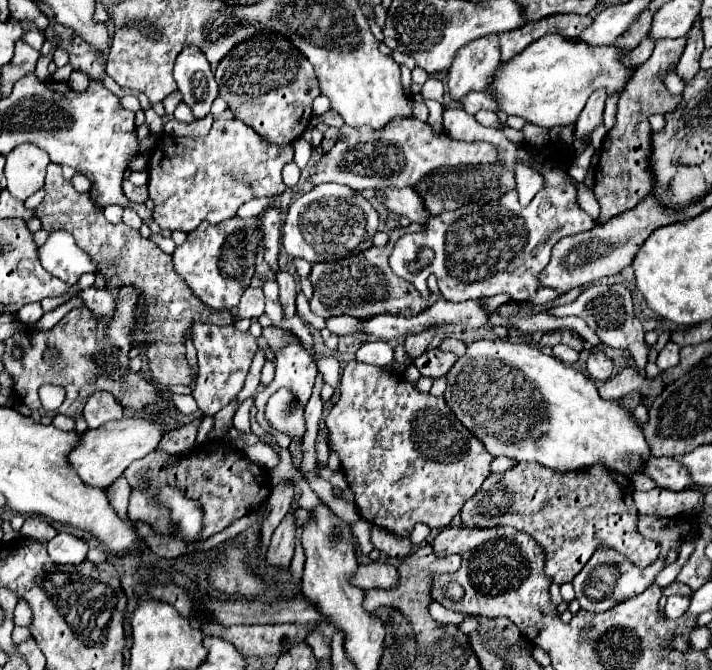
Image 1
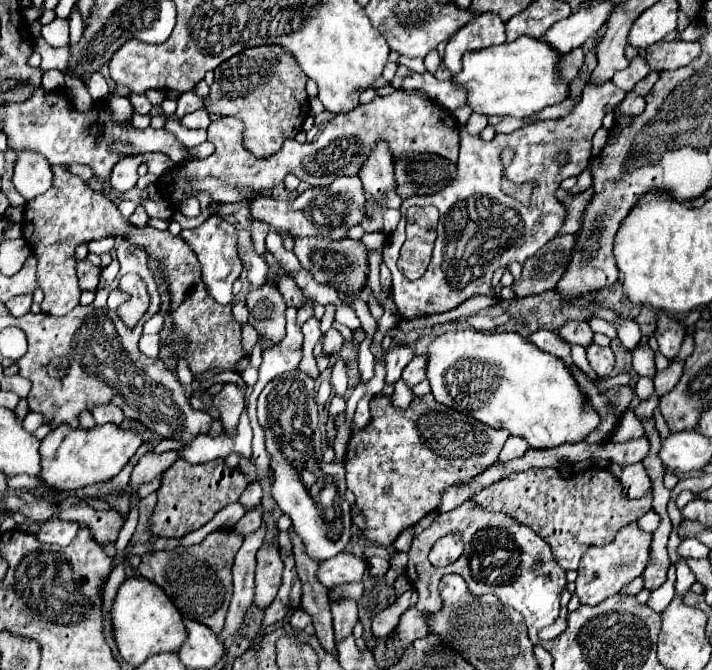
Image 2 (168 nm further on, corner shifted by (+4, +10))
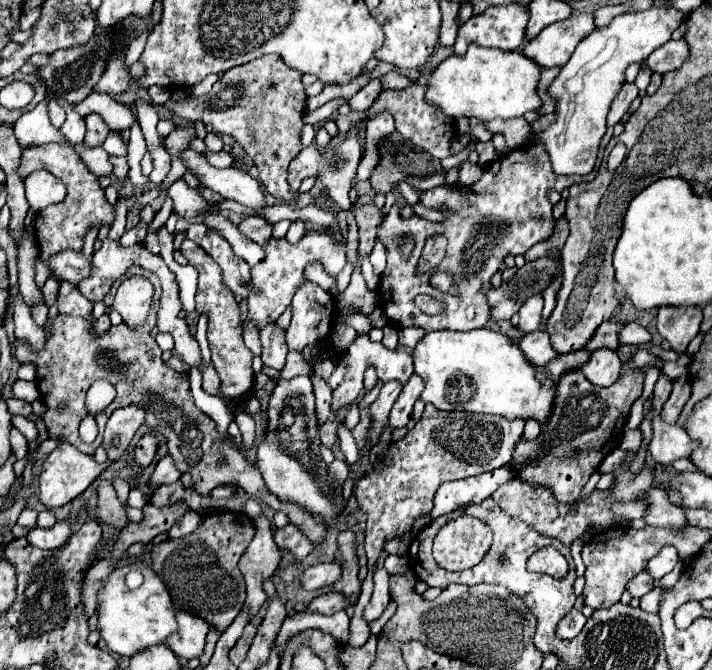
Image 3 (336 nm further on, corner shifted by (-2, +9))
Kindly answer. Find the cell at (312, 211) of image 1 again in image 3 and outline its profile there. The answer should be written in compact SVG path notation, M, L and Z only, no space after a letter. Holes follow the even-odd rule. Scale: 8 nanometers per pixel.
M192 149L182 151L182 161L186 169L206 187L220 193L224 199L234 199L240 205L260 209L266 205L266 195L262 185L250 177L246 171L240 171L236 167L228 169L216 169L208 165L206 157L202 153L196 153Z

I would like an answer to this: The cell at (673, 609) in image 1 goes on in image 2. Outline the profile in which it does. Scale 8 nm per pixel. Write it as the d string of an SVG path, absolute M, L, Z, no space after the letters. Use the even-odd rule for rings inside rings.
M676 562L676 584L674 584L676 596L686 594L694 582L696 582L696 578L694 578L692 570L684 562Z

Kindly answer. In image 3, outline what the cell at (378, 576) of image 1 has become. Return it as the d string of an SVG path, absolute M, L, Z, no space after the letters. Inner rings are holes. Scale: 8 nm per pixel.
M318 563L314 567L308 567L298 581L304 591L316 591L334 585L340 579L340 573L342 569L338 563Z

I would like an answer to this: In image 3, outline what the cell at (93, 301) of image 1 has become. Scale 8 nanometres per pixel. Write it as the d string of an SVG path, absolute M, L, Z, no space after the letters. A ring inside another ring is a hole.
M60 251L48 265L58 279L74 285L78 285L90 273L90 261L80 251Z

